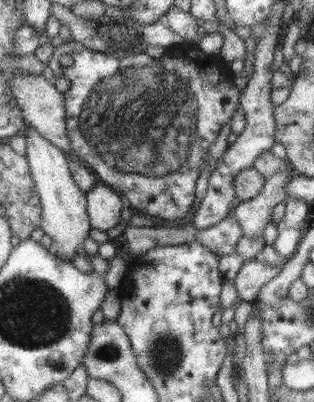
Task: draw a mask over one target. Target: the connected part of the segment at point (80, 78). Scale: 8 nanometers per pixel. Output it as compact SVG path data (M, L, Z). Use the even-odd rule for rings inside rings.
M71 39L69 42L66 41L57 48L54 48L54 53L52 53L52 57L48 60L47 65L54 77L68 78L68 82L70 82L70 85L66 91L62 93L62 96L65 106L66 132L68 133L73 153L87 165L87 168L92 171L95 176L98 176L101 183L111 186L117 191L122 196L125 204L134 212L158 216L169 221L183 218L193 205L194 185L201 179L203 174L199 170L202 158L206 156L209 144L212 144L212 142L216 140L220 126L228 123L231 119L234 107L241 93L236 87L232 86L233 76L230 74L230 71L228 71L227 63L219 62L218 55L204 54L204 52L201 52L197 47L188 46L183 42L178 46L173 45L172 47L166 48L160 58L150 58L146 53L140 53L138 55L118 59L112 56L106 56L106 54L101 54L100 52L91 51L82 44L79 44L79 42ZM64 55L68 55L73 59L73 65L68 68L61 67L58 61L60 57Z

